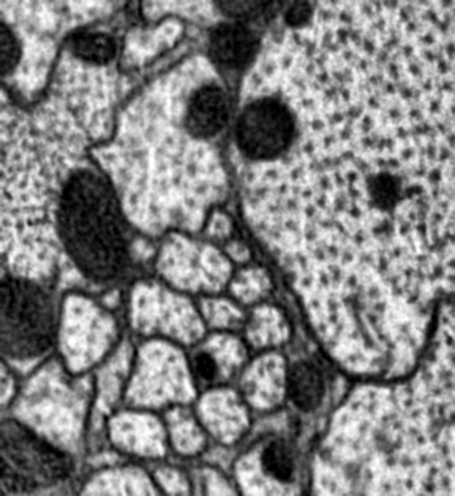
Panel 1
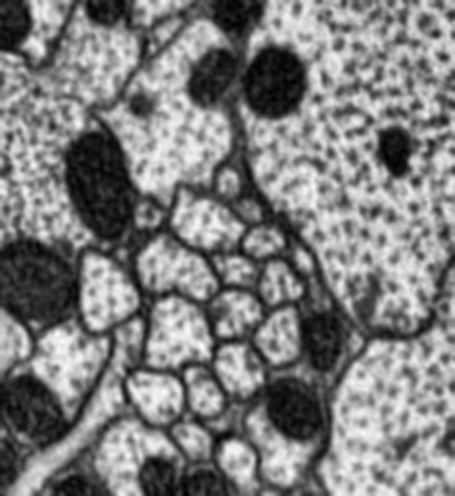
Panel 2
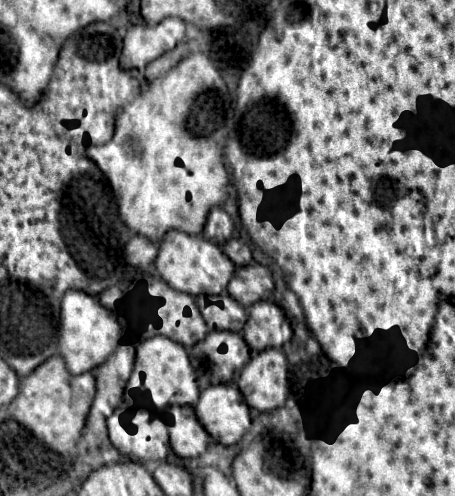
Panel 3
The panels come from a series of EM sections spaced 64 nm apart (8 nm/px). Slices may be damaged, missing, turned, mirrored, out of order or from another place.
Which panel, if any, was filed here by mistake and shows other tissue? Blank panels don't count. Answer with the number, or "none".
none

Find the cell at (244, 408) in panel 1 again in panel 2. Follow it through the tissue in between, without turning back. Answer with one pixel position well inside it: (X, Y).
(239, 369)

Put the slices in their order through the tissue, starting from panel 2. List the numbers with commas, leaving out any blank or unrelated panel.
2, 3, 1

